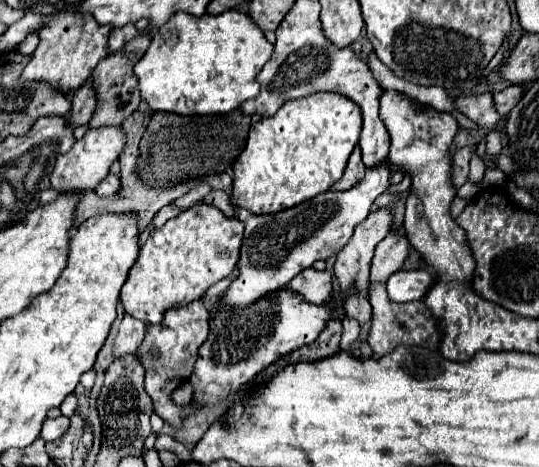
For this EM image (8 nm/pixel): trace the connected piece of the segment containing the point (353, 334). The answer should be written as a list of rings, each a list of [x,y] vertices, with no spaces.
[[[343,317],[343,339],[341,339],[341,349],[349,351],[349,345],[359,337],[359,321],[353,317]]]

